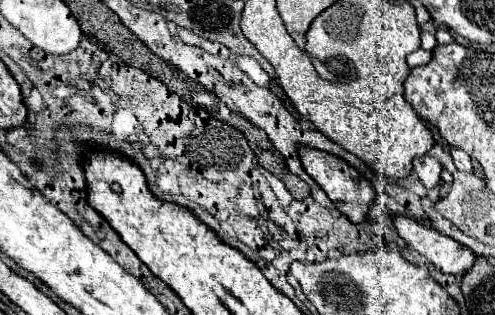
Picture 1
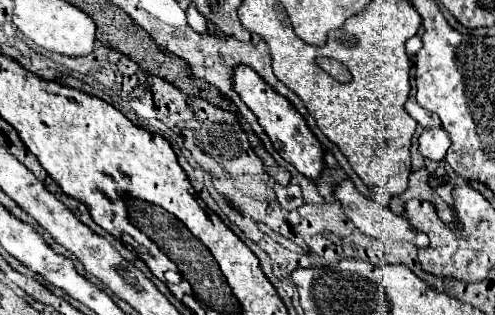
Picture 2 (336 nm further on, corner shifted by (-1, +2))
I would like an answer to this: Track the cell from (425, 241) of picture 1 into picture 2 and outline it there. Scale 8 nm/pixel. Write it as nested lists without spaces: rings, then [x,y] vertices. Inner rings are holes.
[[[344,180],[342,184],[334,186],[334,196],[342,204],[344,214],[354,222],[354,226],[378,240],[406,240],[416,244],[418,248],[428,246],[428,236],[424,232],[418,232],[408,224],[406,218],[396,216],[386,206],[380,206],[372,198],[366,198],[360,194],[352,180]]]

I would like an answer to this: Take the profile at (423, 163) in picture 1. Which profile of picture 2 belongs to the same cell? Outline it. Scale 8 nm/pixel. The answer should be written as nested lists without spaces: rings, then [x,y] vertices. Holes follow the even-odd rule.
[[[442,126],[426,128],[420,134],[420,154],[428,160],[434,160],[434,162],[444,160],[448,148],[450,148],[450,138]]]

